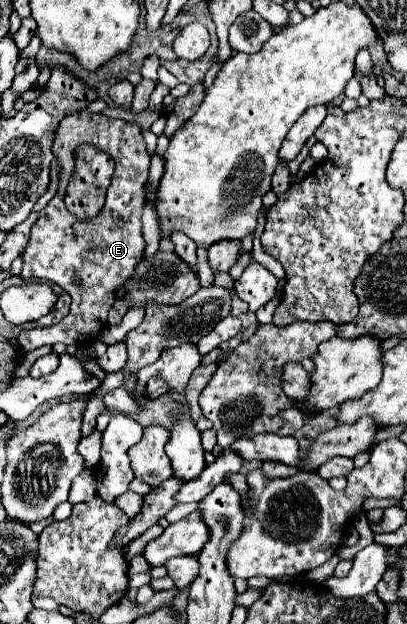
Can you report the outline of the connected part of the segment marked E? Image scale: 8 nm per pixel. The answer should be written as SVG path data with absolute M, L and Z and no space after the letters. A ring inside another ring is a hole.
M79 111L73 113L69 117L65 117L57 129L55 135L55 143L53 143L53 153L59 157L61 163L61 181L59 181L59 191L57 195L47 203L47 207L39 213L39 219L35 221L33 229L31 229L31 241L23 251L23 271L21 275L29 275L30 278L46 279L47 281L55 281L59 283L69 295L71 295L71 313L57 324L49 327L37 327L19 333L17 343L21 347L23 353L29 353L41 345L55 345L55 343L65 343L65 345L77 345L77 347L85 347L89 343L95 341L95 337L107 327L107 313L111 309L111 305L115 303L115 289L125 283L127 277L131 277L135 273L137 263L143 259L143 249L145 249L145 241L141 235L141 213L145 207L145 183L147 183L147 173L149 173L149 161L151 157L145 151L145 141L143 141L143 133L137 125L125 123L121 119L107 119L101 113L89 113ZM83 143L91 143L97 149L107 151L113 161L115 161L115 173L111 179L111 185L107 189L107 199L105 205L101 209L101 213L91 219L91 221L79 221L75 219L65 203L65 189L75 173L75 151L79 145Z

